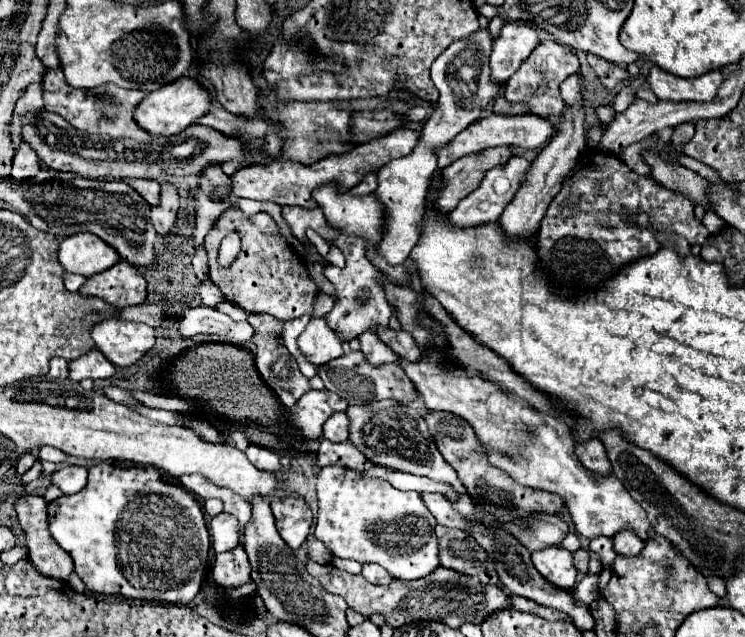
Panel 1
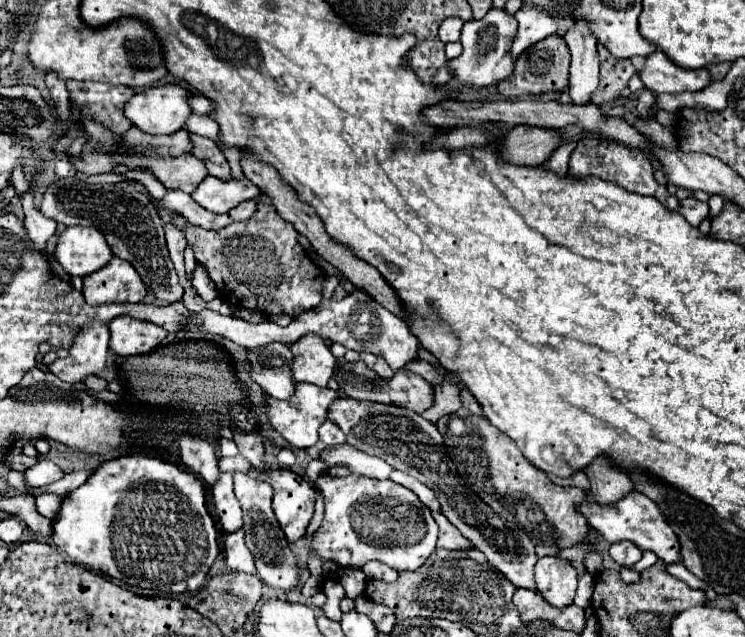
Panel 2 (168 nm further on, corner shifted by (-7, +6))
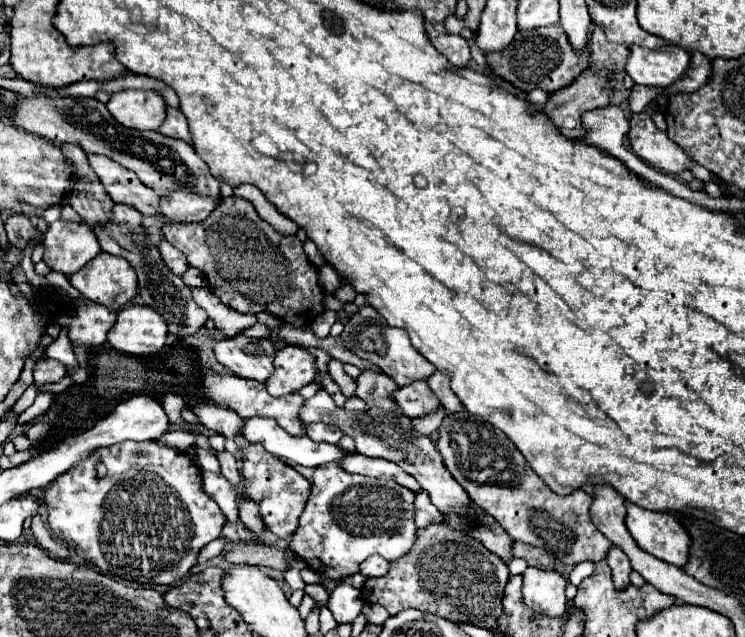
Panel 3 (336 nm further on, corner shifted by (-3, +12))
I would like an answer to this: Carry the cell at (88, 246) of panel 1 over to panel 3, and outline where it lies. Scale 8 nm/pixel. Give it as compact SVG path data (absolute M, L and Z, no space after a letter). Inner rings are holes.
M57 220L49 226L43 248L45 264L65 276L81 270L87 260L93 260L101 252L97 236L89 226L83 222L75 224L65 220Z

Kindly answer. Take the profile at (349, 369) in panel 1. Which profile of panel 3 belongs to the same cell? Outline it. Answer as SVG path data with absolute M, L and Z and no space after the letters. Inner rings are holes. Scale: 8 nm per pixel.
M417 380L413 384L401 386L393 392L393 400L399 406L399 410L411 418L431 414L441 406L437 396L431 392L425 380Z

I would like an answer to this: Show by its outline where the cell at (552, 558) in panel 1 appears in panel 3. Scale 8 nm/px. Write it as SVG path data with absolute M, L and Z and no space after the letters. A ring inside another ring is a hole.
M529 566L523 572L523 602L539 614L563 616L567 612L565 588L567 580L557 570Z

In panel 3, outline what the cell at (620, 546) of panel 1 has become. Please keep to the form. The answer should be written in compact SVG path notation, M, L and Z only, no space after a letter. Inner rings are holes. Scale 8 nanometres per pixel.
M611 546L607 554L607 562L611 566L615 588L625 588L629 584L629 572L631 572L631 562L625 556L625 552L621 552L621 548Z

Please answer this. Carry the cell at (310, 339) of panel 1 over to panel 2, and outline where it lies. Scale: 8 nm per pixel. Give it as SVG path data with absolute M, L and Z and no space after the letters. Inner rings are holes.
M307 334L291 346L293 362L291 374L295 382L309 382L315 386L327 386L329 378L333 376L335 356L325 346L323 338L315 334Z

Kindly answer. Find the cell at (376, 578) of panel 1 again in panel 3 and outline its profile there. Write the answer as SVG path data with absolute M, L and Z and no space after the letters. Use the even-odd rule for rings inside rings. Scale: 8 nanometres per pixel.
M369 556L363 564L361 564L361 574L371 578L371 576L385 576L389 572L389 562L381 556Z

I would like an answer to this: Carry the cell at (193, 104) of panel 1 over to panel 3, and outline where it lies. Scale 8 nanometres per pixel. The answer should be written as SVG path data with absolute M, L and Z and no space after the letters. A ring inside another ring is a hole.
M121 90L111 94L107 102L113 118L137 130L157 130L165 120L167 104L163 96L155 90Z

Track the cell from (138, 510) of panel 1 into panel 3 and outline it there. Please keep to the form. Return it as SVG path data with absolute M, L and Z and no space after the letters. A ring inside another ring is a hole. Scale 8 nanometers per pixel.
M121 442L113 448L99 448L89 460L61 474L45 492L49 506L49 528L55 540L65 542L79 558L95 564L123 580L139 584L175 584L195 564L201 548L221 536L225 516L217 502L205 494L201 470L179 450L161 448L155 442ZM103 460L107 476L99 478L95 464Z

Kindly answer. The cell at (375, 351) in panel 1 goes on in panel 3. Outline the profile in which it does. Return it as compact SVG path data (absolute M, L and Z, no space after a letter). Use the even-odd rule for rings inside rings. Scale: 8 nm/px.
M361 370L357 378L357 396L367 400L371 406L379 406L385 410L397 410L397 404L391 398L391 392L397 384L385 372L377 370Z

